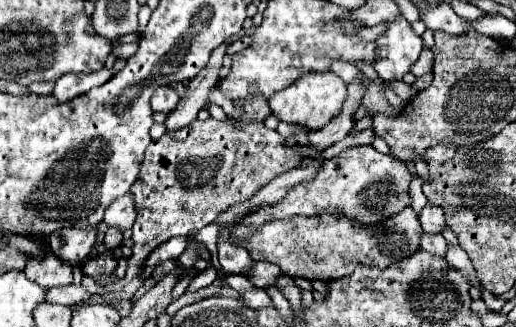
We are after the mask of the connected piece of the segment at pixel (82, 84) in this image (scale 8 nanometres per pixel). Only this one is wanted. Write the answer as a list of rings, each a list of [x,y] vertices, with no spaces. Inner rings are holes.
[[[103,68],[99,72],[93,74],[65,74],[55,82],[55,90],[53,90],[53,98],[57,102],[69,102],[79,94],[89,92],[91,88],[101,86],[105,80],[109,80],[113,76],[111,68]]]

